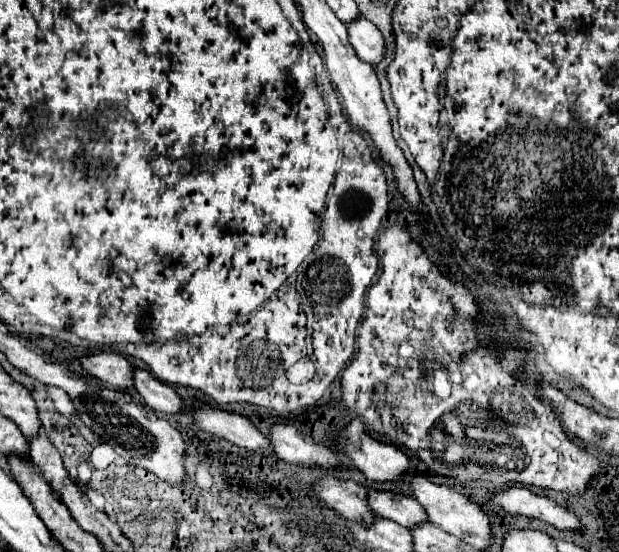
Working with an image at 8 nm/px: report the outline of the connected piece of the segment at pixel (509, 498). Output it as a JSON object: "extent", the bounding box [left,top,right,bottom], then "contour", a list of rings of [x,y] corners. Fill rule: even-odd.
{"extent":[490,486,580,530],"contour":[[[512,486],[512,488],[504,488],[500,492],[494,492],[490,496],[490,504],[496,504],[496,506],[500,506],[512,514],[522,514],[528,518],[544,520],[544,522],[560,528],[560,530],[580,528],[580,522],[574,514],[570,514],[568,510],[558,506],[554,500],[538,496],[538,494],[534,494],[522,486],[520,488]]]}

